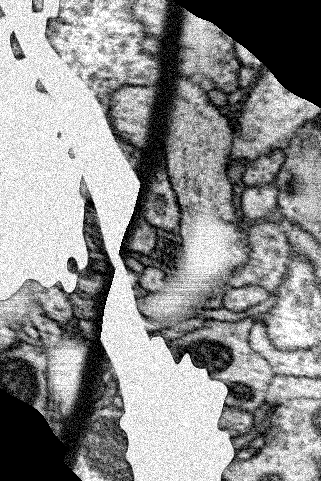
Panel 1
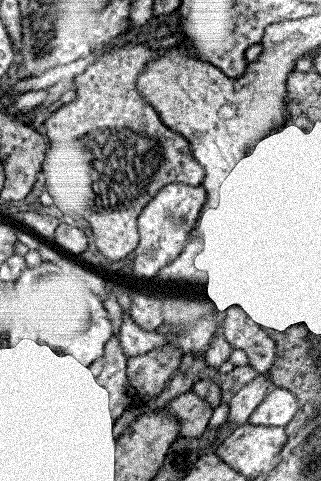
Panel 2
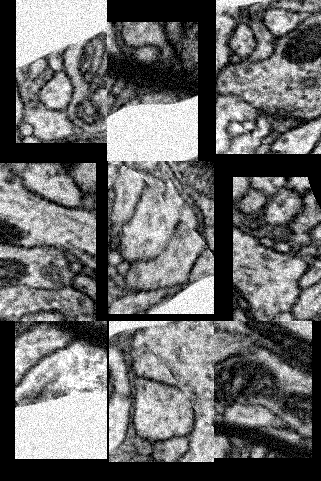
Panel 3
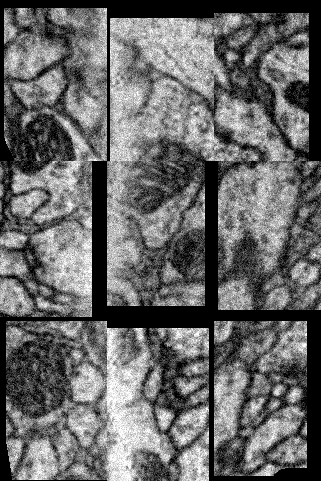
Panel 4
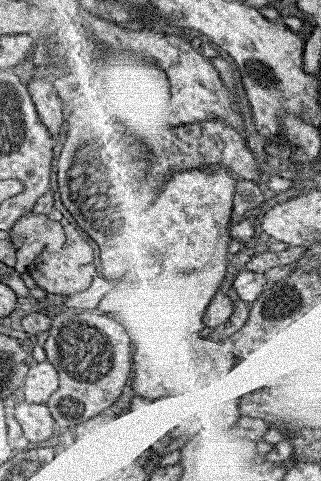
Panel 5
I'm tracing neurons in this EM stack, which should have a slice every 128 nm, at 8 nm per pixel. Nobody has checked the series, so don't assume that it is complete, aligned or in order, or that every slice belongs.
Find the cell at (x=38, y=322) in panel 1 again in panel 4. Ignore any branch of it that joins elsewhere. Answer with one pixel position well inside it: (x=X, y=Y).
(x=23, y=207)

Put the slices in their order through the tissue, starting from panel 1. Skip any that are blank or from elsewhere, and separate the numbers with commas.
1, 2, 4, 5, 3

